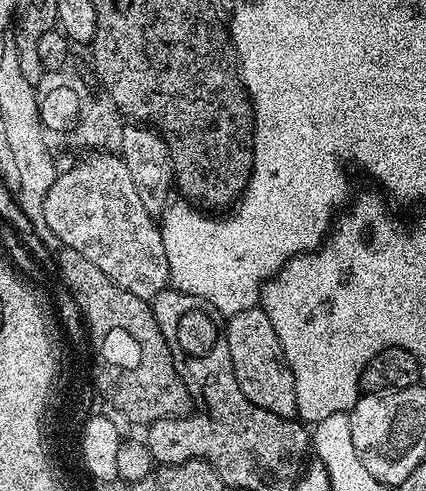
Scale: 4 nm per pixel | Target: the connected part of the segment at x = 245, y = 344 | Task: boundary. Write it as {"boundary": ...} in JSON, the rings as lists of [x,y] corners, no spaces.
{"boundary":[[[259,307],[238,311],[227,318],[226,339],[230,343],[230,363],[234,363],[234,379],[242,387],[242,395],[258,407],[285,419],[296,417],[298,395],[294,395],[294,375],[284,358],[278,335],[274,335],[266,311]]]}

